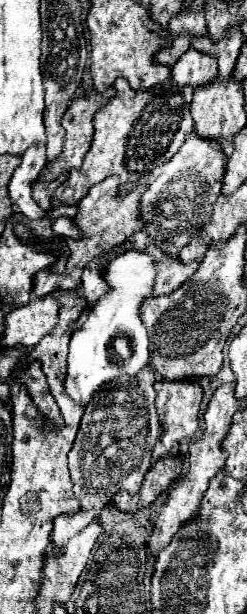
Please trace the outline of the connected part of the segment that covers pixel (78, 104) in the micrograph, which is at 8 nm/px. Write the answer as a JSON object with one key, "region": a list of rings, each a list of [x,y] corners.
{"region":[[[89,92],[85,96],[79,96],[71,102],[63,116],[63,128],[65,128],[65,144],[63,144],[63,156],[55,160],[55,164],[47,166],[39,180],[43,178],[57,178],[63,172],[69,172],[73,168],[79,168],[85,154],[91,148],[93,142],[93,116],[103,106],[107,94]]]}

